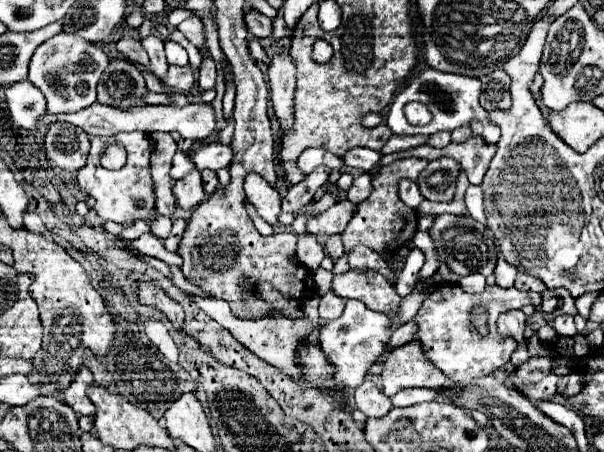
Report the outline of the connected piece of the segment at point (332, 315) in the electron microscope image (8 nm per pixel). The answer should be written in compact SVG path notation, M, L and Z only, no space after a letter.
M329 291L329 293L325 293L325 295L321 297L319 315L321 315L323 321L333 321L333 319L341 317L343 309L345 309L345 299L341 299L339 295L335 295L335 293Z

